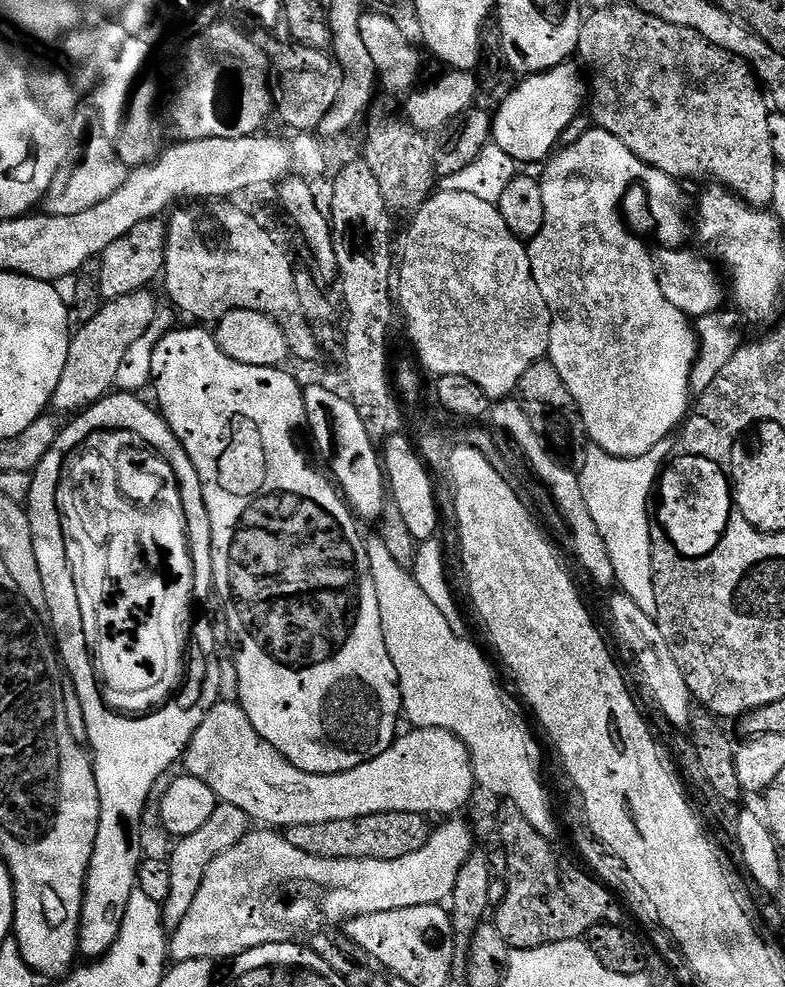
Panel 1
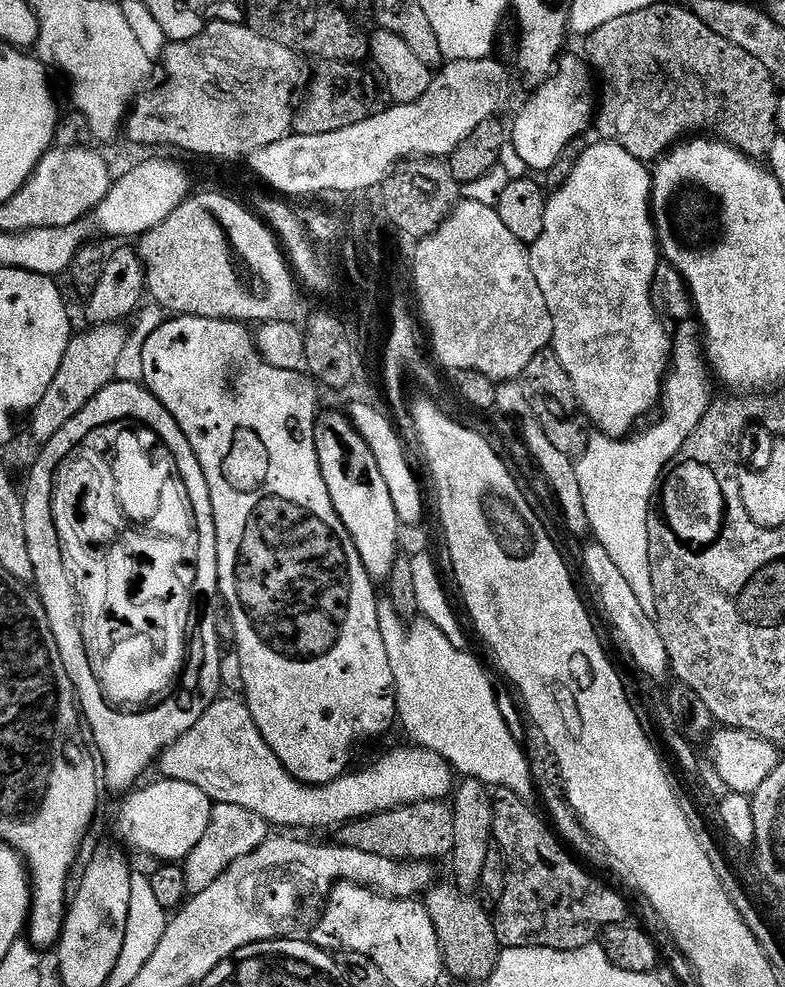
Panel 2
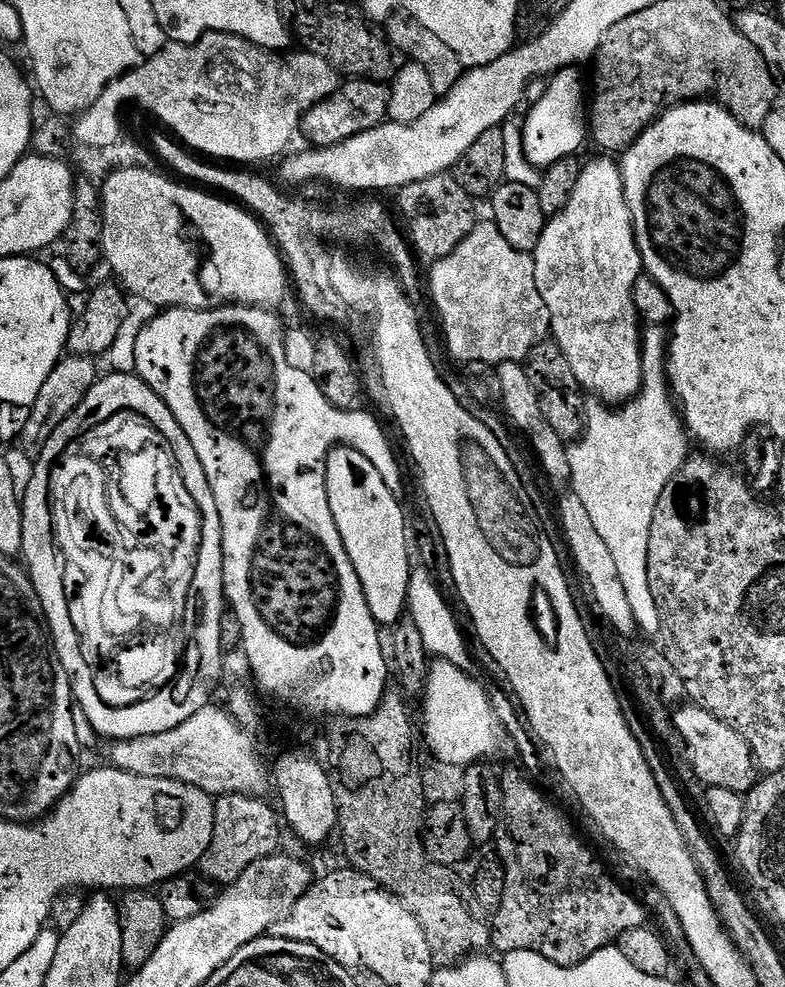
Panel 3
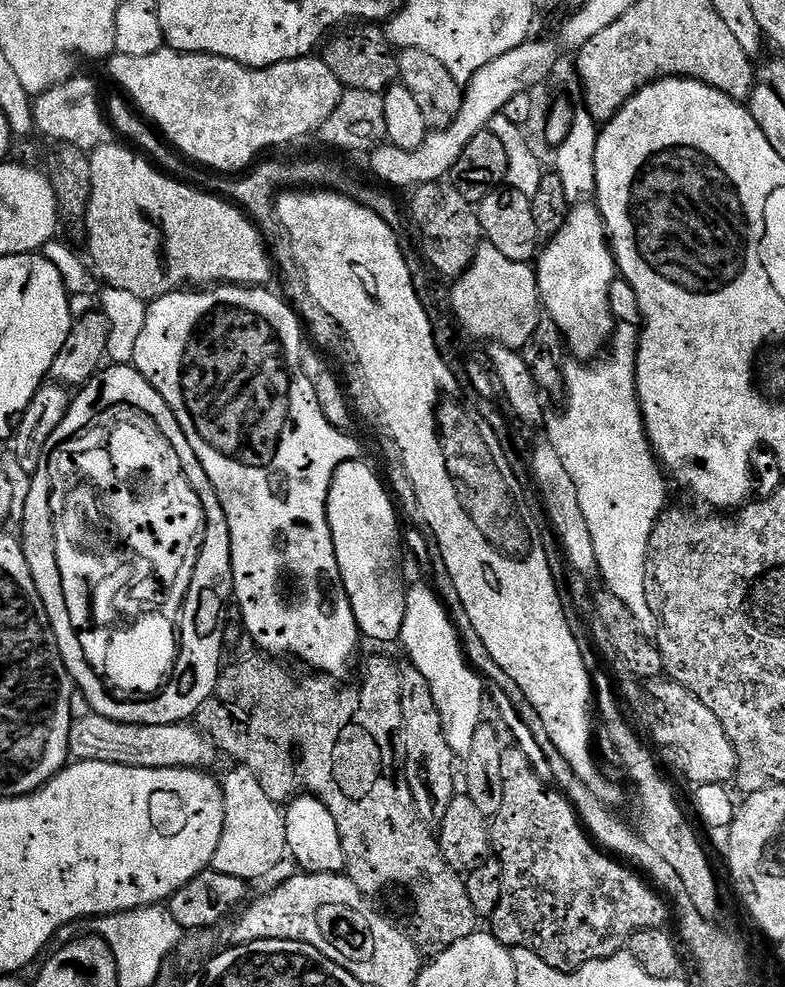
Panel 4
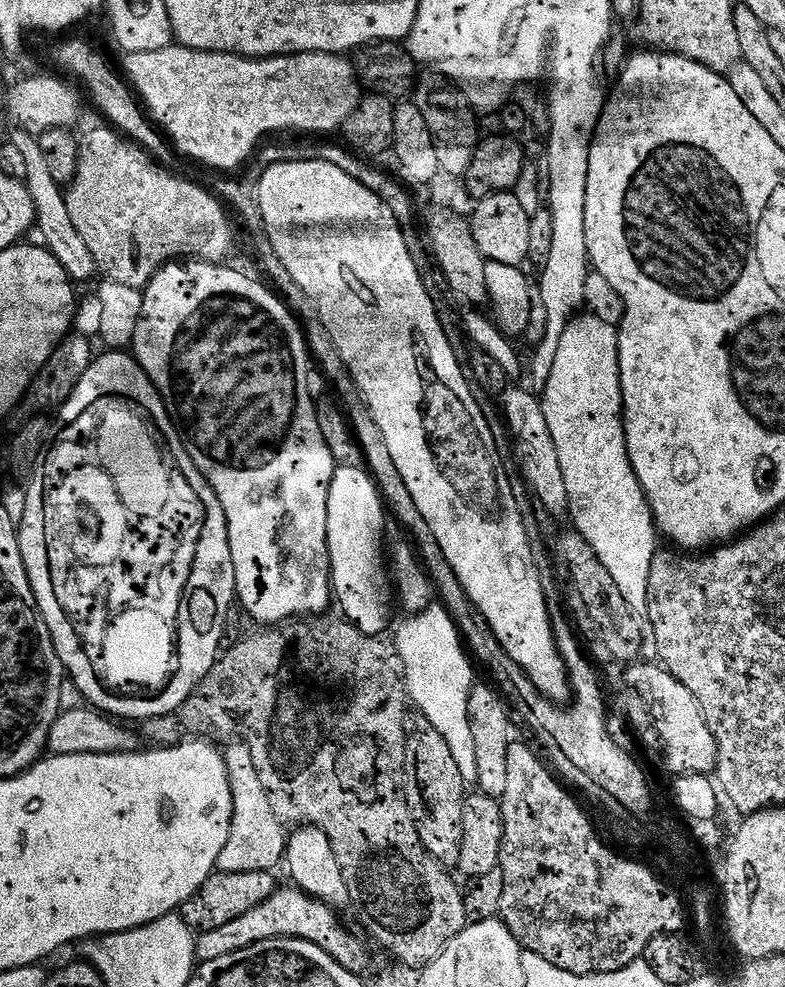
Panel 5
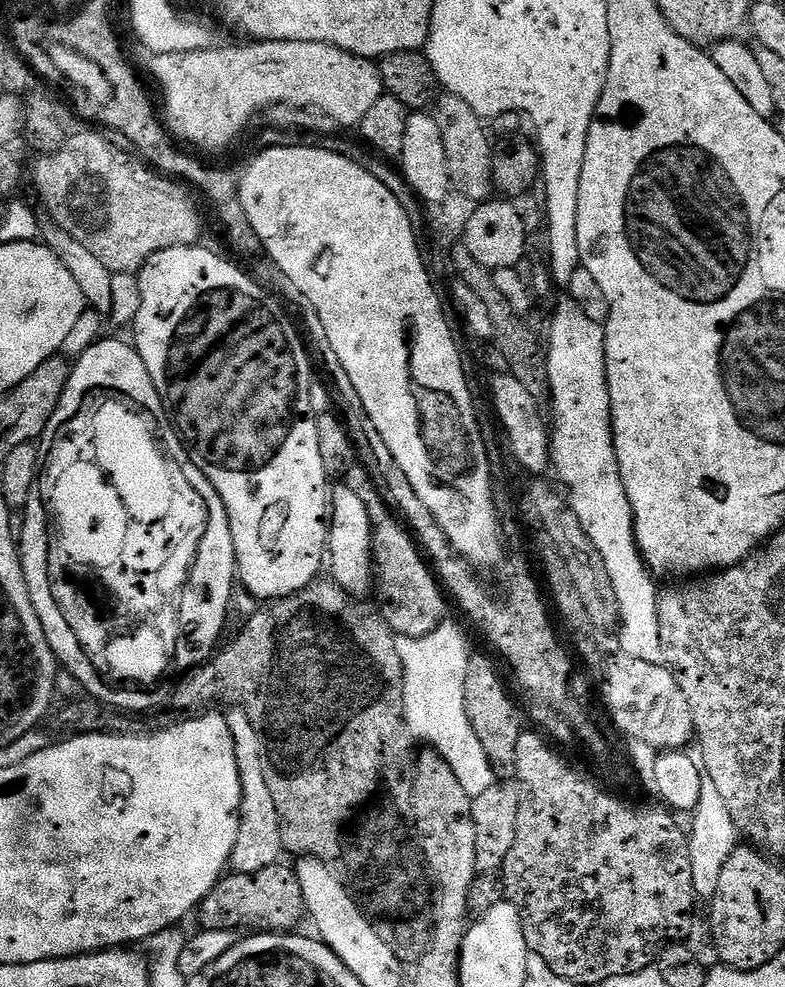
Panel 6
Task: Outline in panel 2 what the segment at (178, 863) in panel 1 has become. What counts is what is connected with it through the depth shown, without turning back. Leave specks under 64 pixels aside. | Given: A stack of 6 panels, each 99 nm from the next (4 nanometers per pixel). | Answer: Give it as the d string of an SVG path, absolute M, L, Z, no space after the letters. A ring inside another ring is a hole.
M213 803L210 826L206 826L202 842L198 842L198 846L194 846L194 850L190 850L190 854L182 862L189 893L197 896L202 894L202 890L210 890L210 886L214 886L214 882L222 878L230 865L258 850L269 838L270 826L258 814L242 810L242 806Z

